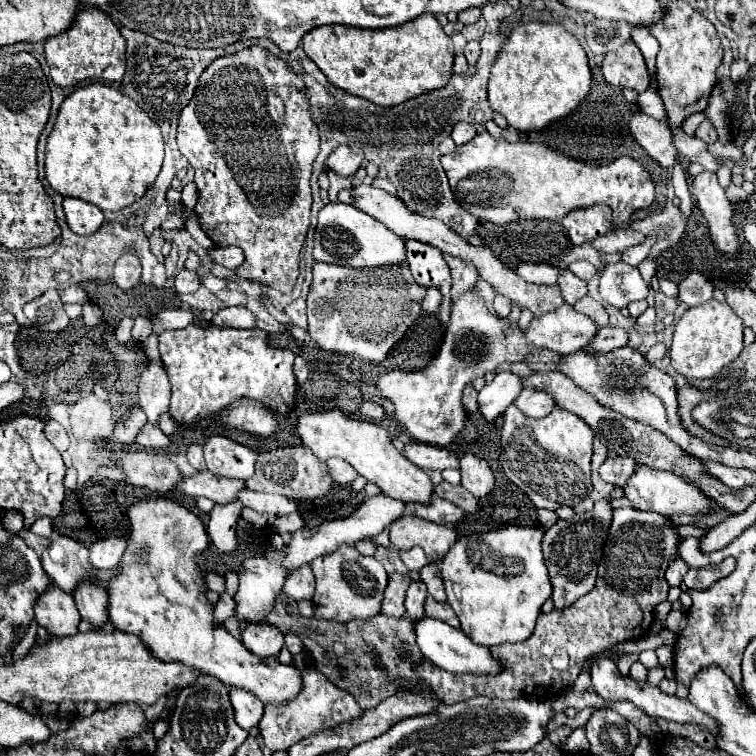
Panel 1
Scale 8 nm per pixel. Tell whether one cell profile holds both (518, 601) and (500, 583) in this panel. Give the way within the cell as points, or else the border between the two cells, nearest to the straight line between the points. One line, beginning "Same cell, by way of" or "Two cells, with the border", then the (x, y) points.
Same cell, by way of (503, 598)

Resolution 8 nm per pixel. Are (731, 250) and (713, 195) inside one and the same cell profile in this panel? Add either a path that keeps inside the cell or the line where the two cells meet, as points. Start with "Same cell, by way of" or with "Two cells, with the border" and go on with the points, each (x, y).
Same cell, by way of (726, 248)

